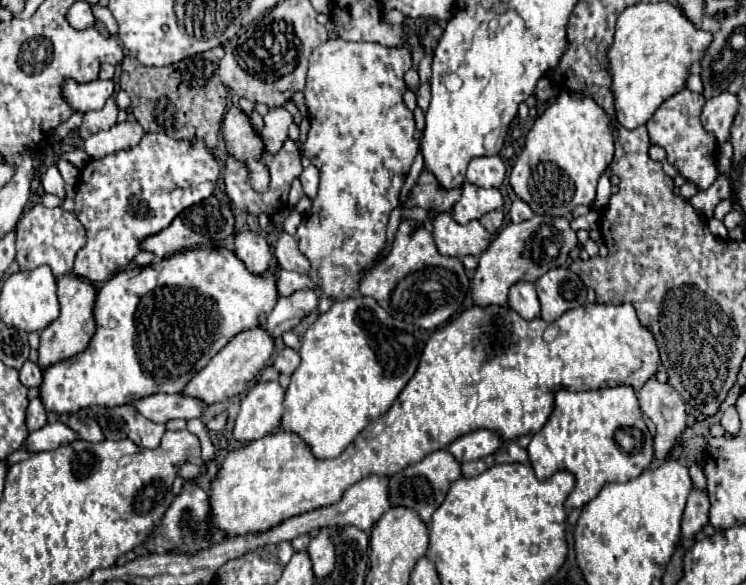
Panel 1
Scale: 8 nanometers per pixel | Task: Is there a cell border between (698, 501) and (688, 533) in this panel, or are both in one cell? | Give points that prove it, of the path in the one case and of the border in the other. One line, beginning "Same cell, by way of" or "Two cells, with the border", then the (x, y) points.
Same cell, by way of (689, 514)

